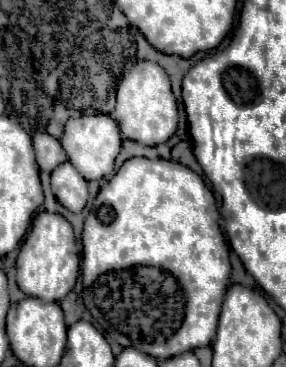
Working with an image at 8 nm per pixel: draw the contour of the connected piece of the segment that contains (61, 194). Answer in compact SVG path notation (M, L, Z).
M64 162L52 172L52 192L56 200L70 212L82 212L88 200L86 180L72 168L70 162Z

